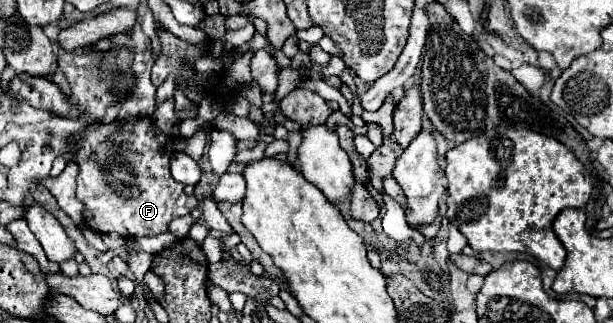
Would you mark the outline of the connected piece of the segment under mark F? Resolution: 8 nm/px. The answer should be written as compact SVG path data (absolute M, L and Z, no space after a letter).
M151 117L143 119L115 119L111 123L95 123L93 129L85 127L79 129L75 135L71 135L69 145L77 151L75 163L79 165L77 175L77 199L83 203L83 219L85 225L99 233L119 233L123 239L131 237L143 237L143 235L159 235L169 231L169 223L181 215L189 215L191 209L199 205L199 201L193 195L185 195L183 185L177 183L171 177L169 171L169 153L165 149L165 143L171 141L169 135L165 135Z

